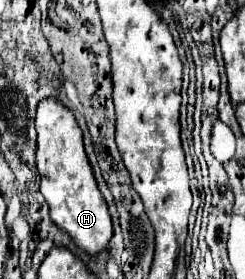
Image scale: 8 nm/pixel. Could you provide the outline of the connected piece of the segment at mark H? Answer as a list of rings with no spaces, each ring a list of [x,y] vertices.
[[[47,97],[37,105],[37,169],[41,173],[41,193],[51,209],[51,219],[59,229],[69,233],[73,241],[89,255],[97,255],[107,249],[113,227],[107,209],[107,201],[97,187],[93,167],[89,165],[83,149],[81,129],[73,111],[61,101]]]

